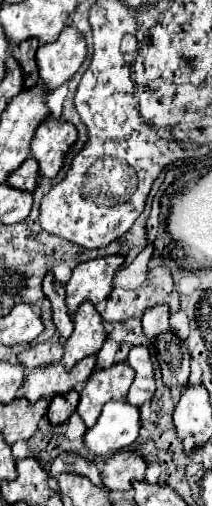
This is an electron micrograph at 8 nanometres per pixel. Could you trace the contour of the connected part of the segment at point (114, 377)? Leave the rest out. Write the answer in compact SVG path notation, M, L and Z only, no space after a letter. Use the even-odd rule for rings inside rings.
M117 362L109 368L95 370L89 376L79 394L81 400L77 406L77 412L85 420L87 428L91 428L97 422L103 404L107 404L109 400L123 400L127 396L131 382L133 368L127 362Z

